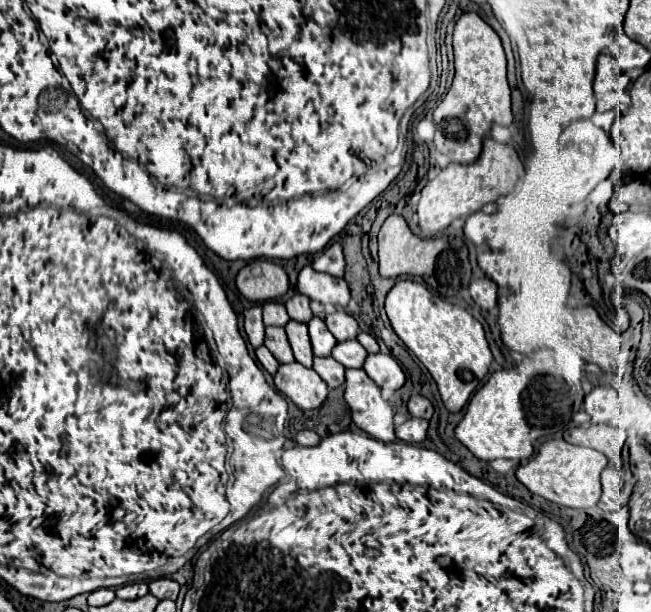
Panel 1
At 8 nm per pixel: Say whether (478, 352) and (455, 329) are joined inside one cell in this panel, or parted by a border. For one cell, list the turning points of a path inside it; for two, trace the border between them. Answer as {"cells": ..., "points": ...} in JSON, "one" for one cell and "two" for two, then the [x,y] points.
{"cells":"one","points":[[467,340]]}

